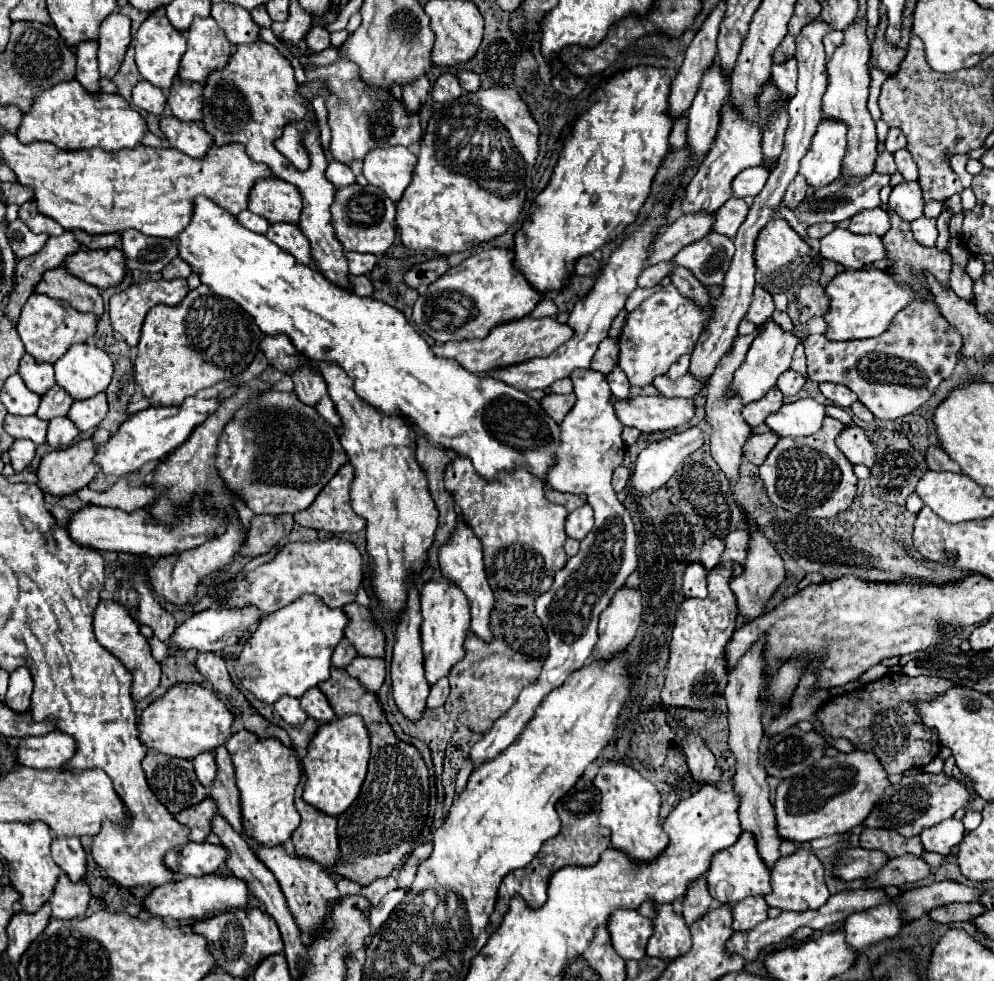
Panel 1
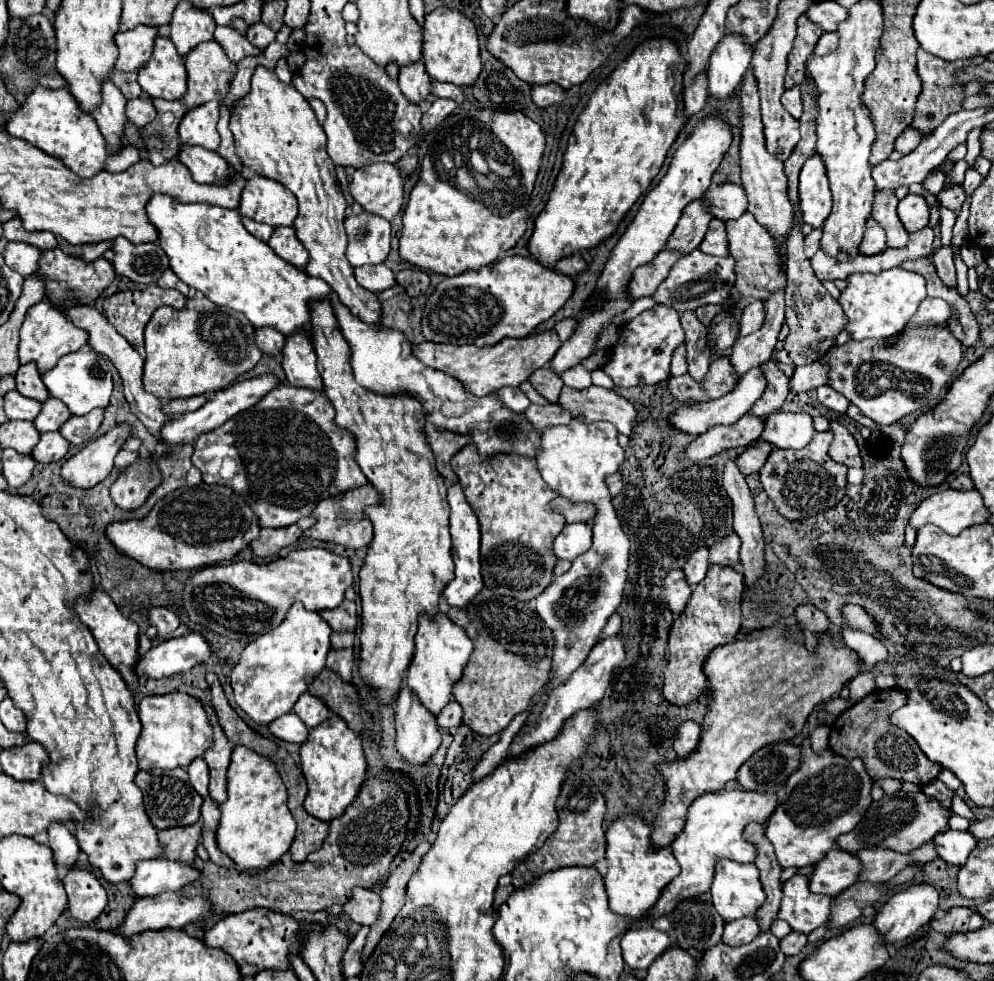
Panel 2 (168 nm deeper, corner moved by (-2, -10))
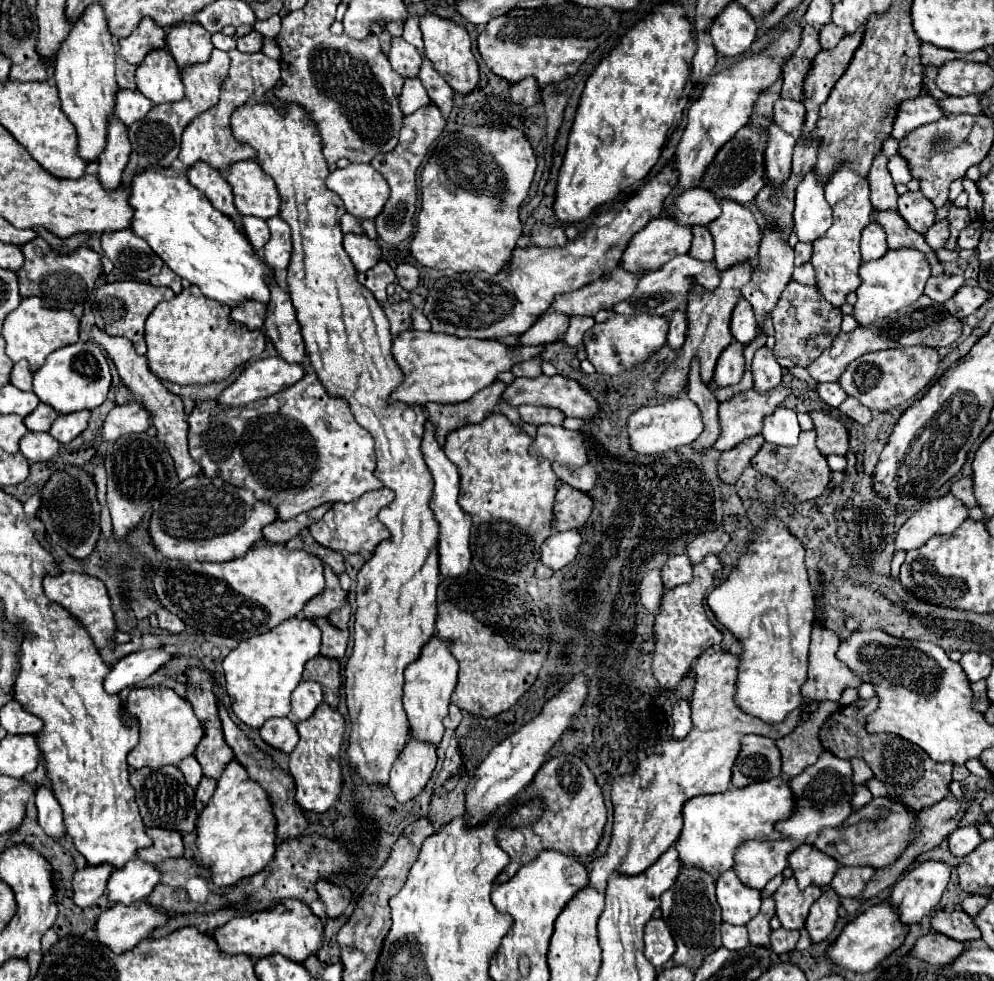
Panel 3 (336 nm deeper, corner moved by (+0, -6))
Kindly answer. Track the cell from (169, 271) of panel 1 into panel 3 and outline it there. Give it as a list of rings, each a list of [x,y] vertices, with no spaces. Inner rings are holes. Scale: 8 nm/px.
[[[166,265],[162,267],[162,271],[160,271],[158,275],[152,275],[150,283],[152,283],[152,285],[166,285],[166,287],[174,289],[174,293],[180,293],[180,291],[182,291],[182,281],[180,281],[180,277],[178,277],[174,271],[168,271]]]

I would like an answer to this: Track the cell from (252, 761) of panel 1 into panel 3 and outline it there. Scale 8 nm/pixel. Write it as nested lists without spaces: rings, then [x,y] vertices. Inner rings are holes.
[[[232,759],[232,763],[228,763],[224,773],[220,775],[212,799],[198,817],[198,839],[190,847],[192,855],[200,865],[210,867],[212,879],[218,887],[226,887],[238,883],[242,877],[250,877],[264,871],[264,867],[274,857],[274,847],[276,847],[276,817],[272,815],[272,803],[268,803],[268,793],[260,787],[260,783],[248,777],[240,763]]]

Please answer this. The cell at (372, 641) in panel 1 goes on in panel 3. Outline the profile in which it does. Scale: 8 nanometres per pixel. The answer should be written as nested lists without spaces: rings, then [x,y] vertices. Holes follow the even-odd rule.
[[[324,565],[324,569],[326,569],[326,589],[324,589],[324,593],[310,599],[302,609],[302,615],[308,617],[308,619],[328,617],[332,611],[336,611],[336,609],[344,607],[344,603],[348,603],[348,593],[340,587],[338,575],[328,565]]]

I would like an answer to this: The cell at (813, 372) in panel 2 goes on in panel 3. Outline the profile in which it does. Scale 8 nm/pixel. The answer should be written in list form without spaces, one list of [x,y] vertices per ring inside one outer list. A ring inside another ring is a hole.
[[[922,295],[914,305],[900,309],[896,315],[876,321],[870,327],[856,327],[850,333],[838,333],[838,337],[834,339],[834,343],[816,359],[808,365],[808,373],[812,375],[814,381],[824,383],[824,381],[838,381],[838,377],[842,375],[842,371],[846,369],[846,365],[854,359],[858,359],[860,355],[864,355],[866,351],[874,351],[874,349],[890,349],[890,347],[900,347],[900,345],[928,345],[928,347],[950,347],[958,335],[962,331],[962,323],[960,319],[956,319],[954,315],[948,313],[946,307],[942,307],[942,303]]]

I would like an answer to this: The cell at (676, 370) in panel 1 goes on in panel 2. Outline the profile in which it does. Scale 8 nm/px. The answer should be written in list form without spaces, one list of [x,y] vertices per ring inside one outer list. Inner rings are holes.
[[[684,343],[678,345],[672,353],[672,363],[670,363],[670,375],[678,377],[678,375],[684,375],[686,373],[686,347]]]

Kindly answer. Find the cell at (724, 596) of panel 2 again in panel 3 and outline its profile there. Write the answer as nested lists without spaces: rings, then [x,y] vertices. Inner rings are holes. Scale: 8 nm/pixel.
[[[708,555],[702,563],[694,565],[694,579],[688,585],[674,587],[664,593],[660,613],[656,615],[656,649],[652,659],[652,671],[664,691],[670,691],[680,685],[688,675],[692,661],[706,649],[722,641],[720,629],[716,629],[704,609],[704,599],[708,597],[708,587],[716,583],[716,577],[722,573],[722,563],[716,555]]]

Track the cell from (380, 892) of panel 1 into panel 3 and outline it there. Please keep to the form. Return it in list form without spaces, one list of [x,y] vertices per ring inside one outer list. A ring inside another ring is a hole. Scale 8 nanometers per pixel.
[[[328,881],[316,883],[316,891],[320,893],[320,899],[326,903],[326,915],[328,917],[340,917],[352,903],[352,891],[348,887],[338,887]]]

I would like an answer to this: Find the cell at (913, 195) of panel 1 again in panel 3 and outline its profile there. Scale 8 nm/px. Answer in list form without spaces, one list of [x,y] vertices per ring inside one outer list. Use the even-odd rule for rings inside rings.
[[[906,191],[904,195],[898,197],[898,213],[904,217],[904,221],[908,223],[910,229],[914,229],[916,233],[926,233],[928,227],[932,227],[934,217],[936,217],[936,209],[932,203],[928,203],[928,199],[918,191]]]

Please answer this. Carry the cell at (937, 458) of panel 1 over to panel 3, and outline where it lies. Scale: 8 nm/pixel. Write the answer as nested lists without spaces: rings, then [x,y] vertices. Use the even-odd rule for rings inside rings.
[[[962,477],[962,479],[954,481],[952,487],[950,487],[950,493],[954,497],[958,497],[968,507],[976,507],[978,505],[976,497],[974,497],[974,491],[972,491],[972,479],[970,477]]]

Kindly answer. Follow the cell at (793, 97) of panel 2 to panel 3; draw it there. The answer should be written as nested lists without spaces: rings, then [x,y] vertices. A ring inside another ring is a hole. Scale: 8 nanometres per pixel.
[[[780,97],[774,103],[774,121],[780,123],[780,127],[784,131],[788,131],[790,135],[794,135],[796,139],[800,137],[800,131],[804,125],[804,113],[806,113],[806,109],[800,101]]]

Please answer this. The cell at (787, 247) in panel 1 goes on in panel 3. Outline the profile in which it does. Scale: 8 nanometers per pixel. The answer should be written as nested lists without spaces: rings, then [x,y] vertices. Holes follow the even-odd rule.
[[[722,201],[722,215],[718,219],[714,219],[708,225],[712,237],[714,237],[714,245],[716,245],[716,257],[714,263],[720,271],[726,271],[728,267],[734,267],[738,263],[752,263],[756,265],[758,261],[758,223],[752,215],[752,211],[736,201]]]

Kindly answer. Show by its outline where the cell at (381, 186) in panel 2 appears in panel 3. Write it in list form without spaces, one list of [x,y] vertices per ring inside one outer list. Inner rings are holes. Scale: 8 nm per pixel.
[[[348,165],[336,169],[326,179],[332,189],[344,201],[344,207],[354,217],[376,217],[388,201],[388,183],[372,165]]]

